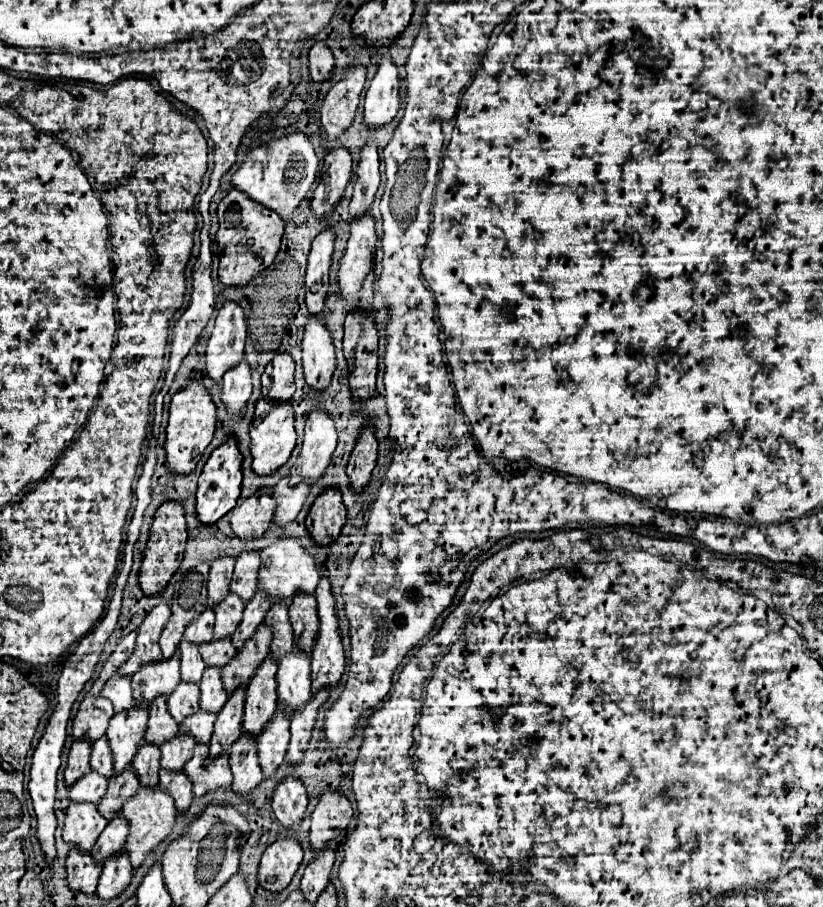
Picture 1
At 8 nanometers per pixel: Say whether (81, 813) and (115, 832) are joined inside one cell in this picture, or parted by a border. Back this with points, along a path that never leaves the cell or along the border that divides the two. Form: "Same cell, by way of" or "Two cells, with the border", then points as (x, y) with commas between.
Two cells, with the border (90, 855), (91, 850), (94, 848), (95, 842), (99, 839), (99, 836), (101, 835), (101, 832), (103, 832), (103, 830), (107, 827), (108, 821)

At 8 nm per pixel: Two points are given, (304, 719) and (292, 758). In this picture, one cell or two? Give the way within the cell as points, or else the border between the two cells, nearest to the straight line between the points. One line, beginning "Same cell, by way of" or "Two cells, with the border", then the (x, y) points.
Same cell, by way of (294, 740)

